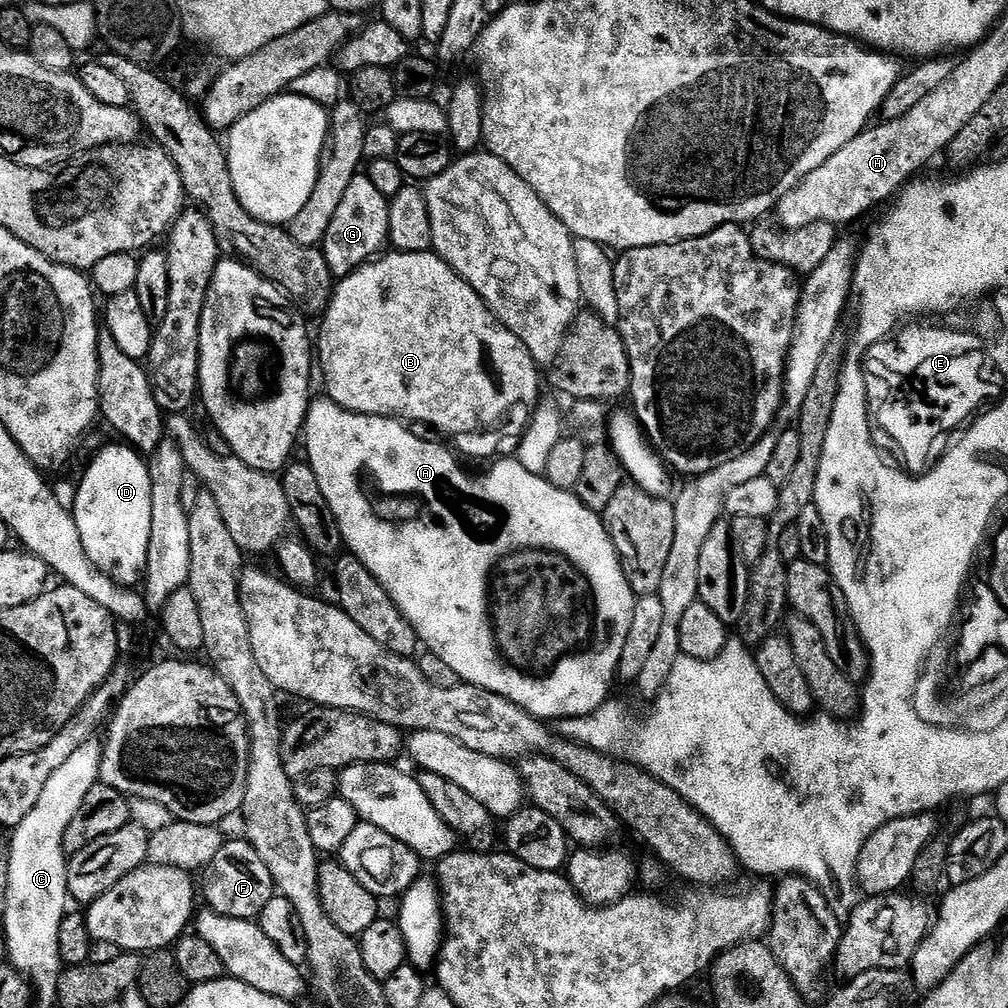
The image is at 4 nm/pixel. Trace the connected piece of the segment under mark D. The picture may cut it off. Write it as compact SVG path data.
M105 443L108 452L101 447L104 456L98 452L100 460L92 456L96 468L91 468L92 472L86 467L83 469L88 480L79 477L84 492L76 492L80 495L80 504L74 508L74 519L90 562L107 572L117 585L132 586L145 575L148 566L152 479L148 473L149 461L127 443L119 443Z

